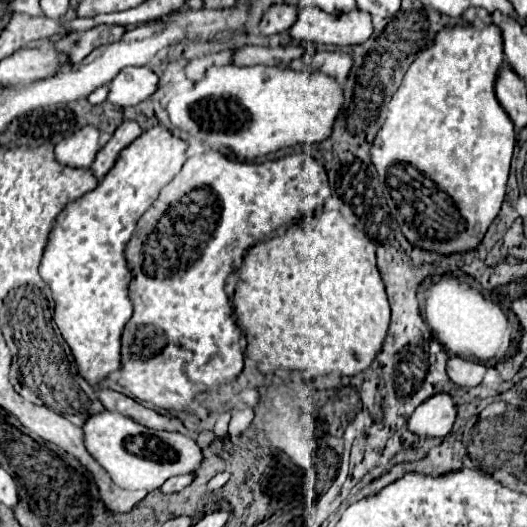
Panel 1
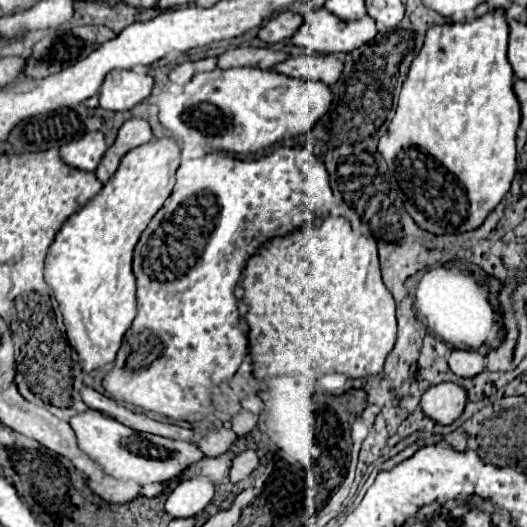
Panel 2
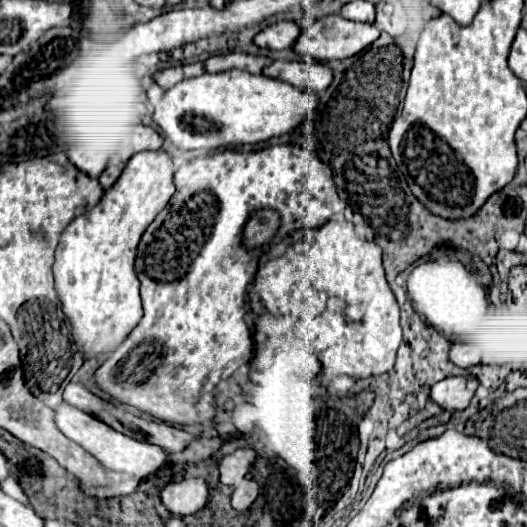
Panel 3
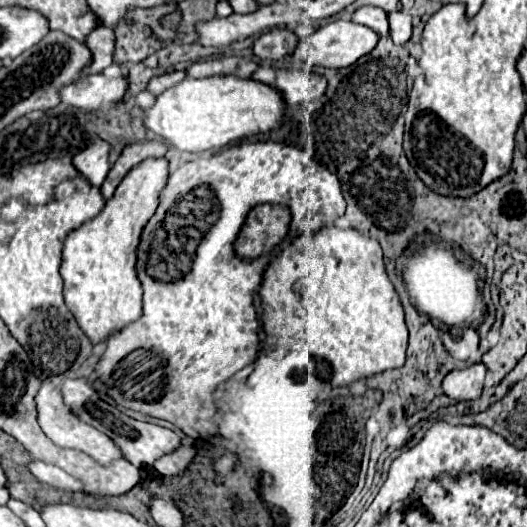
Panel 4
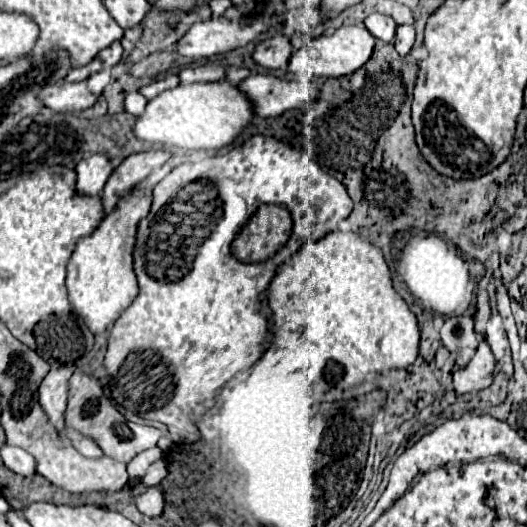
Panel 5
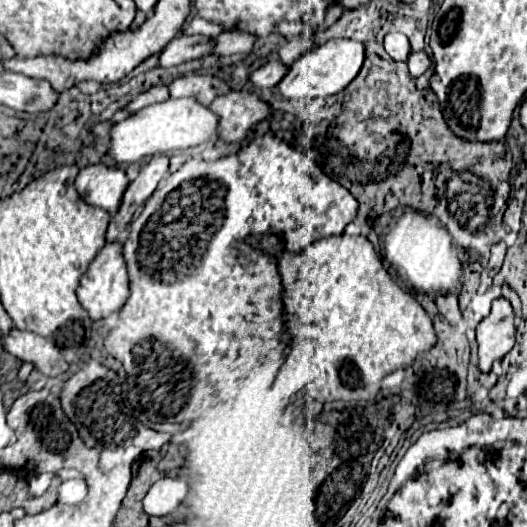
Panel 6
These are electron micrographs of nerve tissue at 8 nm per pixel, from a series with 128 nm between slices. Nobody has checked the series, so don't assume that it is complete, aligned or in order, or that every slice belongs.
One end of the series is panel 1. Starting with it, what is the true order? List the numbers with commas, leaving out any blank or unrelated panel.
1, 2, 3, 4, 5, 6

